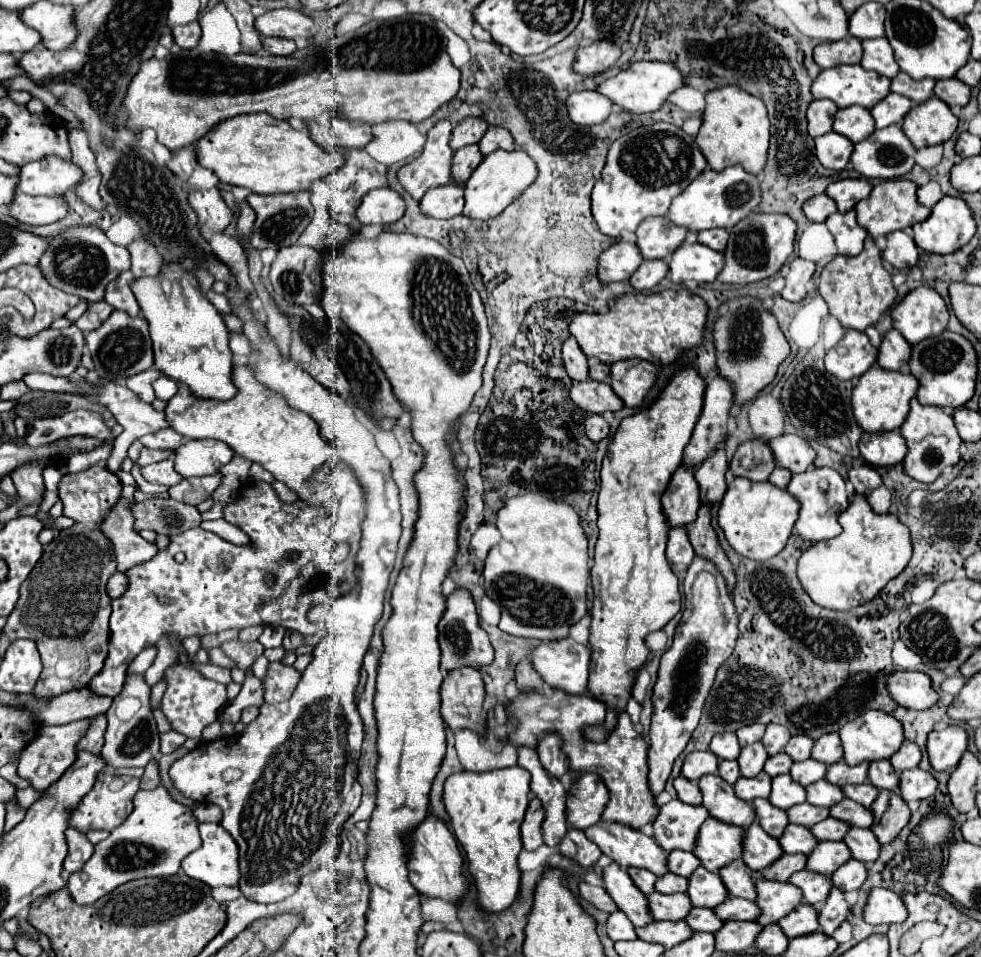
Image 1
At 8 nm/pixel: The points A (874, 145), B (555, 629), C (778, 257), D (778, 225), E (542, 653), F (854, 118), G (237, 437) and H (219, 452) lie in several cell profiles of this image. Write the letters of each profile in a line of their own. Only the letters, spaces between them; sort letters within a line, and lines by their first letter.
A
B
C D
E
F
G
H

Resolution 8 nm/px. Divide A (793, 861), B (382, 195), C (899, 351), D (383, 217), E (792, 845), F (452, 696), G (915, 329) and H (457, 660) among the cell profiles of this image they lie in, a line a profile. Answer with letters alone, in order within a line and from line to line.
A
B D
C
E
F
G
H

